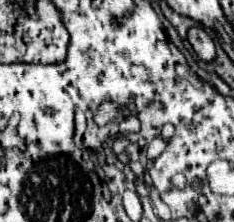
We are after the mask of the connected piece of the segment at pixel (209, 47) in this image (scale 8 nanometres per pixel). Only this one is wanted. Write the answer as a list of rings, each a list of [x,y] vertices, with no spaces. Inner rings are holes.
[[[191,26],[187,30],[187,40],[189,40],[189,44],[195,50],[195,54],[201,60],[211,62],[215,58],[215,44],[213,44],[213,40],[207,36],[207,32],[201,26]]]

